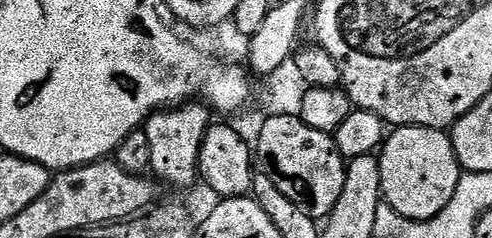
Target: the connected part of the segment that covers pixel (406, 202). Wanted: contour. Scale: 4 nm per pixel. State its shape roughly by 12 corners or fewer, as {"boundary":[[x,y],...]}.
{"boundary":[[391,129],[380,147],[383,199],[427,222],[464,173],[449,133]]}

